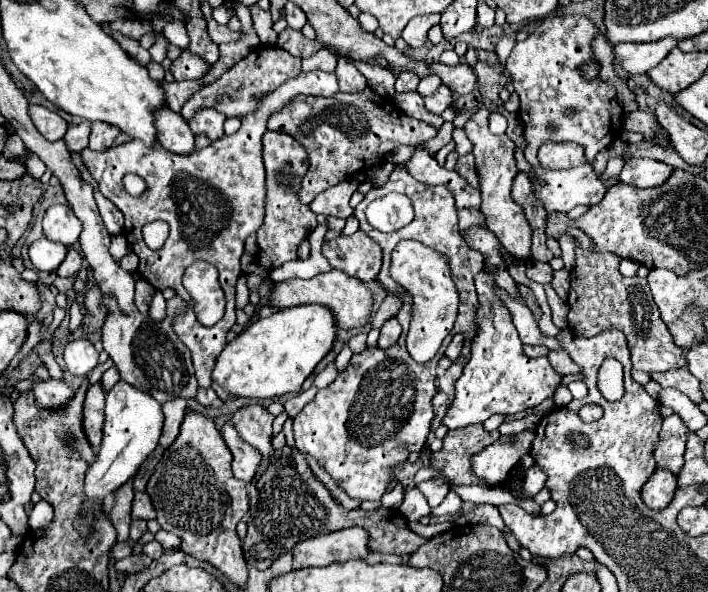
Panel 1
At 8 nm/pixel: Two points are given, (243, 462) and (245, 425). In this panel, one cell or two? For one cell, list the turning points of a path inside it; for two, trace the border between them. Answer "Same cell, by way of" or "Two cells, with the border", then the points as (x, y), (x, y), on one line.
Two cells, with the border (231, 422), (241, 440), (244, 440), (245, 444), (248, 444), (254, 451), (260, 452), (262, 457)

